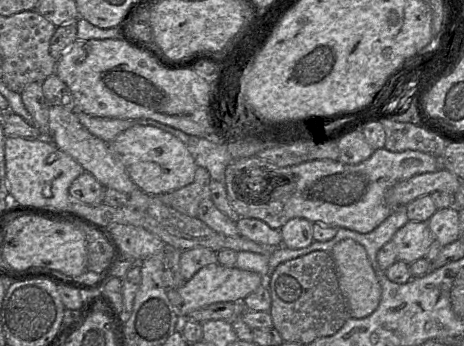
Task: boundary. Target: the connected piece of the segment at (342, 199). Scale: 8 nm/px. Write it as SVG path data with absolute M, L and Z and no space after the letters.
M380 148L378 150L374 150L373 154L371 155L369 159L357 165L347 165L347 164L340 163L339 161L333 161L333 160L313 160L313 161L304 162L298 165L293 165L293 166L288 166L288 167L279 167L275 164L269 163L263 159L260 159L257 156L235 159L232 162L234 164L234 167L232 170L244 170L247 172L245 174L245 178L243 179L243 181L261 181L262 183L267 183L269 187L269 191L270 191L270 197L269 197L269 194L266 195L268 196L268 201L265 201L265 203L260 206L256 206L255 204L249 205L249 204L246 204L245 202L240 201L240 196L237 196L236 192L233 189L236 199L231 200L230 204L233 207L233 209L239 214L240 217L255 218L255 219L262 220L269 227L271 227L272 229L277 229L277 230L280 230L281 227L285 225L286 222L288 222L290 219L304 218L310 221L311 223L320 223L326 226L333 226L336 228L345 228L345 229L353 230L362 234L366 234L366 233L373 231L381 223L383 223L387 219L387 217L391 214L392 209L386 203L386 192L389 188L394 186L396 183L407 180L415 175L419 175L423 173L431 173L431 172L438 171L440 168L443 168L441 167L440 159L436 159L430 154L417 151L417 150L405 150L402 152L391 152L387 150L386 148Z

